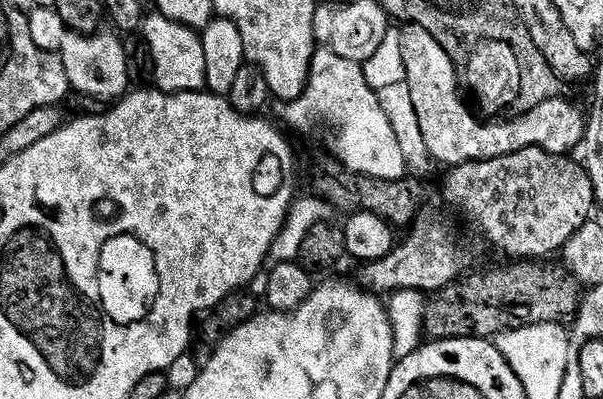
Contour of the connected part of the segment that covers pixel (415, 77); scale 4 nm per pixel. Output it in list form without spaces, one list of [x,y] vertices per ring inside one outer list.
[[[405,25],[399,31],[399,35],[402,40],[402,60],[406,64],[410,100],[414,100],[414,112],[418,112],[418,128],[422,128],[422,140],[429,159],[437,158],[438,161],[445,162],[445,167],[451,168],[460,166],[463,162],[481,162],[498,156],[506,156],[531,146],[537,146],[551,154],[567,155],[574,151],[582,140],[586,123],[585,111],[580,111],[574,103],[567,102],[567,97],[564,96],[538,102],[530,112],[509,117],[509,122],[498,122],[502,120],[479,122],[468,111],[467,104],[460,99],[462,87],[457,81],[456,68],[450,56],[443,50],[442,44],[438,44],[438,40],[434,40],[434,36],[430,36],[430,32],[426,32],[426,28],[421,26]]]

